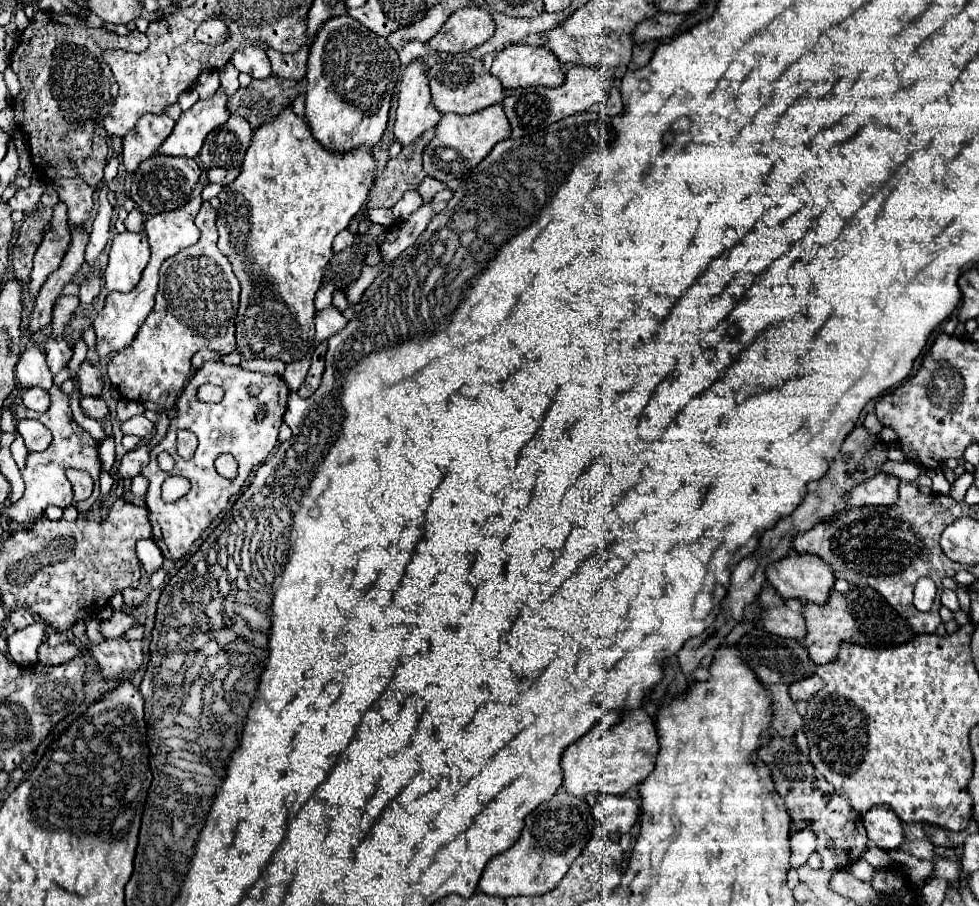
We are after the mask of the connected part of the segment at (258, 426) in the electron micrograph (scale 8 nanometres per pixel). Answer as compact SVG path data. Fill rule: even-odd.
M218 361L204 363L204 367L198 369L196 375L190 379L190 383L186 385L184 393L180 395L180 399L176 403L178 415L176 415L176 419L172 419L168 435L164 437L164 441L160 445L156 445L150 451L150 465L142 469L142 475L146 475L150 481L150 487L146 493L146 507L150 511L150 523L154 529L154 543L160 547L160 551L166 559L182 559L190 551L194 541L200 539L200 535L212 525L212 521L218 517L218 513L226 509L230 497L234 497L242 489L242 485L246 483L246 479L254 471L254 467L258 467L260 463L266 461L266 457L270 455L270 451L274 449L274 445L278 441L278 431L280 431L282 417L286 411L288 393L290 391L286 387L286 383L278 375L252 373L252 371L244 371L240 367L234 367L234 365L232 367L222 365ZM202 383L222 387L224 389L222 401L220 403L200 401L196 397L196 389ZM248 385L258 385L262 389L260 395L250 397ZM258 407L264 407L264 417L260 421L256 421ZM178 429L192 431L198 437L198 449L196 449L194 457L188 461L176 453ZM162 451L170 453L176 461L176 465L170 473L166 473L158 467L156 455ZM222 453L232 453L234 459L238 461L238 475L234 479L224 479L214 469L214 461ZM168 475L180 475L180 477L190 479L190 483L192 483L190 493L174 503L164 503L160 497L160 485L164 483L164 479Z

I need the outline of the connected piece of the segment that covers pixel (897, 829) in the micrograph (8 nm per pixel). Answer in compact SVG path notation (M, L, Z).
M874 807L864 817L862 823L868 831L868 839L874 841L880 849L892 851L898 849L904 841L902 821L894 815L890 807Z

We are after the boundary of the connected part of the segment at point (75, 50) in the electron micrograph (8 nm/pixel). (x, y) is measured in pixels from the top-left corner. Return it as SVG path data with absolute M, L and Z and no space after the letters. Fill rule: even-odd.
M36 9L34 21L20 33L20 43L12 53L10 67L22 83L22 93L18 99L12 101L12 105L14 105L14 113L18 113L18 117L14 117L16 125L28 137L32 165L40 179L46 181L54 177L82 177L92 187L100 185L104 177L102 171L106 165L108 143L104 141L94 143L94 139L96 139L96 129L102 125L104 115L110 113L118 93L118 83L112 71L108 69L108 65L102 61L102 53L110 47L142 47L144 51L148 47L148 37L140 33L138 29L132 31L128 37L116 35L104 27L92 29L86 23L82 23L80 17L62 15L62 13L44 11L44 9Z

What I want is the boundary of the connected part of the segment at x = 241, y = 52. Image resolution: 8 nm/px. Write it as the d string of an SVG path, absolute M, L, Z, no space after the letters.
M242 47L232 55L232 63L238 71L244 71L252 75L254 79L266 79L272 75L270 59L266 57L266 51L260 47Z

